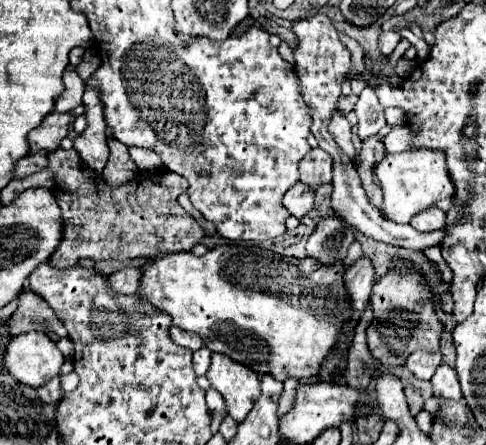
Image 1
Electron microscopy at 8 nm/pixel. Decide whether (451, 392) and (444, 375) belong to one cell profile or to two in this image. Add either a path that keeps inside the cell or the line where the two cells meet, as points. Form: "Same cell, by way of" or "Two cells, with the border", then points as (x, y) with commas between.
Same cell, by way of (447, 383)

